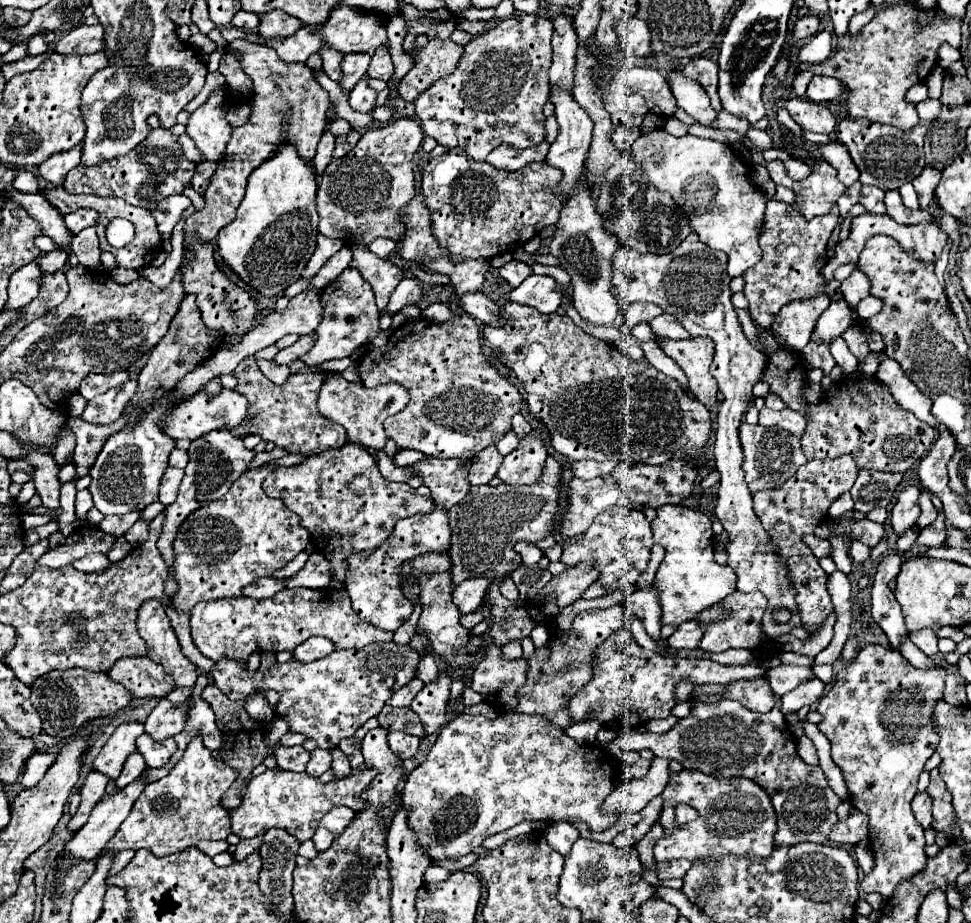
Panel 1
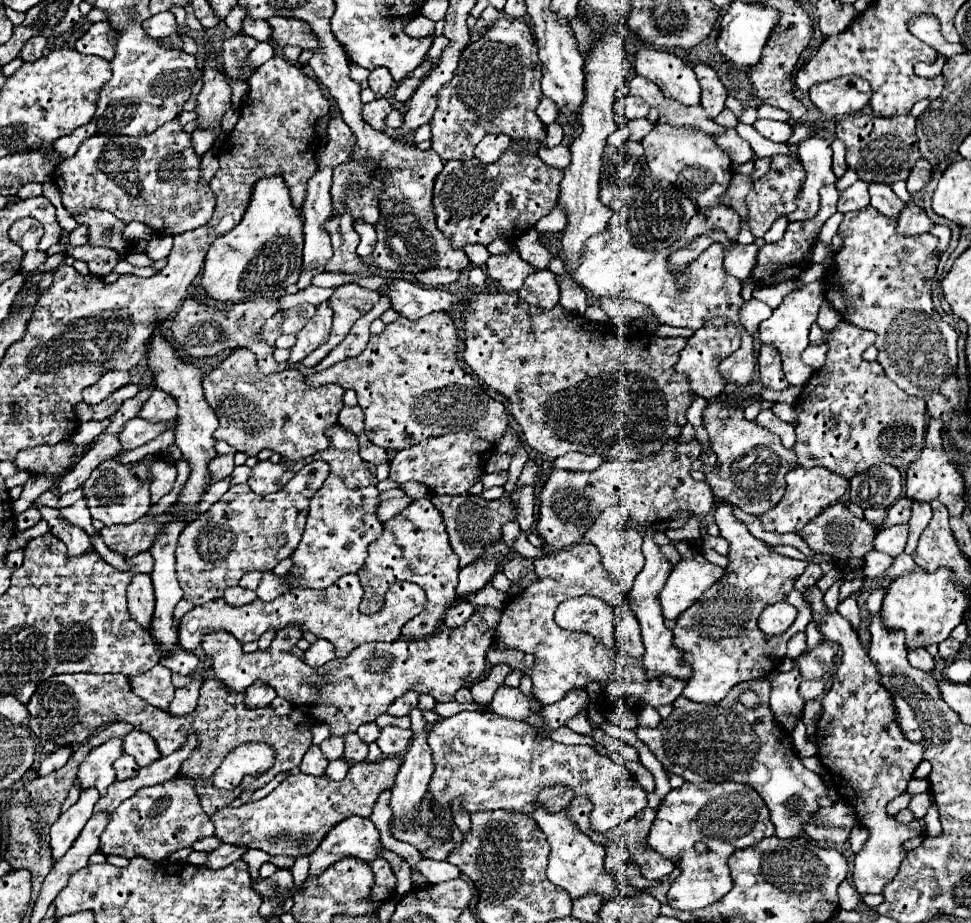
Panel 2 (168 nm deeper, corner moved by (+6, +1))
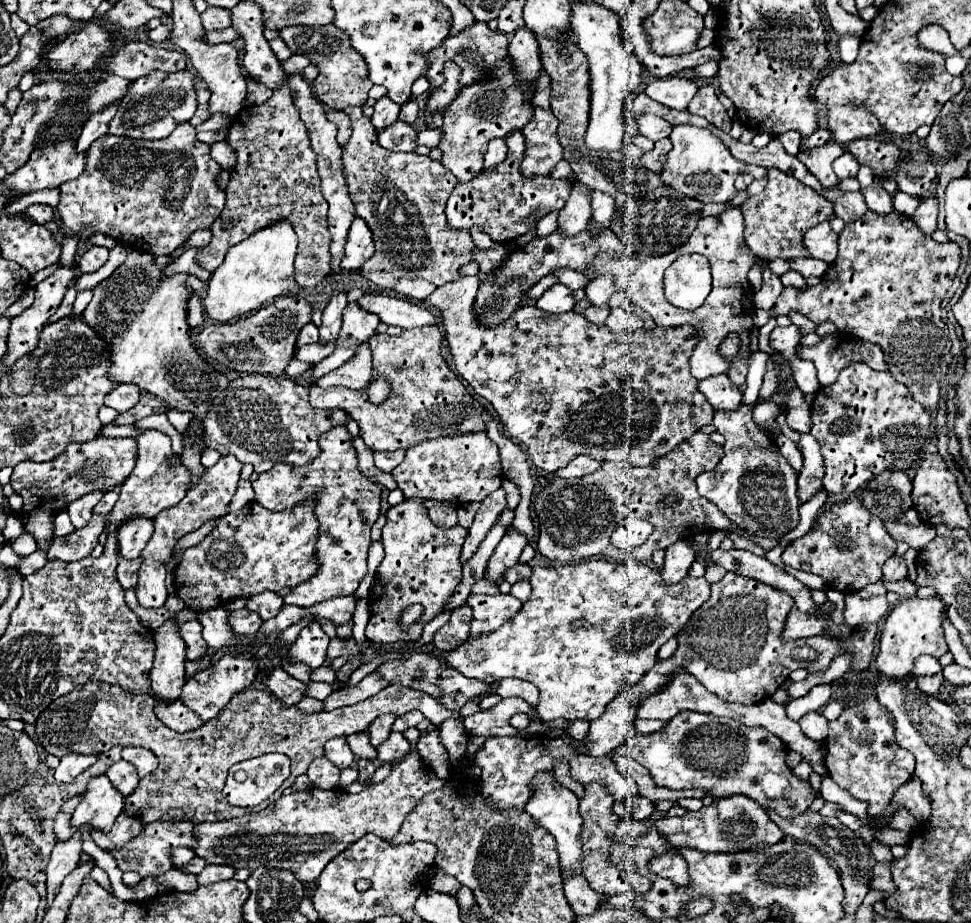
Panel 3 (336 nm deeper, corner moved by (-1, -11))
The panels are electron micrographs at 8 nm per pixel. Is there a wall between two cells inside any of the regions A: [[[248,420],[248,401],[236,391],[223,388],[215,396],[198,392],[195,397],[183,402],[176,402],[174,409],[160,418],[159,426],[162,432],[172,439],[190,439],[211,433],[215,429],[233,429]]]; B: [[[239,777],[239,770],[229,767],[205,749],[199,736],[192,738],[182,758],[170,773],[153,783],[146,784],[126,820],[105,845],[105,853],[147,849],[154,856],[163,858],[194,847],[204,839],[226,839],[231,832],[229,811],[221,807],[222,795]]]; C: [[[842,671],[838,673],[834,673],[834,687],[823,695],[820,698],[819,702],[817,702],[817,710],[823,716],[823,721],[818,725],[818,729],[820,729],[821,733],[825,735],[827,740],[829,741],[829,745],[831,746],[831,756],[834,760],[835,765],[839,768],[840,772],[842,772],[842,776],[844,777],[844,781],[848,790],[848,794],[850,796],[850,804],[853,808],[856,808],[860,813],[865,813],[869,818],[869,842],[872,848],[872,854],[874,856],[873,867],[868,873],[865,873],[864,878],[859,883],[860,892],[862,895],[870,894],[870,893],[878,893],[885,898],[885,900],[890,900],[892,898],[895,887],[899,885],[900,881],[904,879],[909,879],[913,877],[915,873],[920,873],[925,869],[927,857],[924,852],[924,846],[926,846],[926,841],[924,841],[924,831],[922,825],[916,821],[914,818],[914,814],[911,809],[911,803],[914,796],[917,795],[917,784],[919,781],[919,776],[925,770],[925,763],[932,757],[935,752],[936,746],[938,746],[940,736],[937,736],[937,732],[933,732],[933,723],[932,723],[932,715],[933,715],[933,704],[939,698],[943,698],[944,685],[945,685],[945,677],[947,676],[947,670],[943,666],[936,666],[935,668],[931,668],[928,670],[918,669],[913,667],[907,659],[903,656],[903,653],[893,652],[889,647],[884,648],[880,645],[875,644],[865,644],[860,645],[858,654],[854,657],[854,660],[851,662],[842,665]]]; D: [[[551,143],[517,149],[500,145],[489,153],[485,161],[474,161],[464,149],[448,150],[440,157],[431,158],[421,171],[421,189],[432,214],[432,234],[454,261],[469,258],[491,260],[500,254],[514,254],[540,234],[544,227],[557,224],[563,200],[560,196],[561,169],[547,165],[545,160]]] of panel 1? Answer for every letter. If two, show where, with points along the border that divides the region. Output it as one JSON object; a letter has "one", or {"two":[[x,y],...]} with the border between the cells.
{"A":"one","B":"one","C":"one","D":{"two":[[485,161],[498,169],[506,171],[517,170],[535,161],[544,162]]}}

